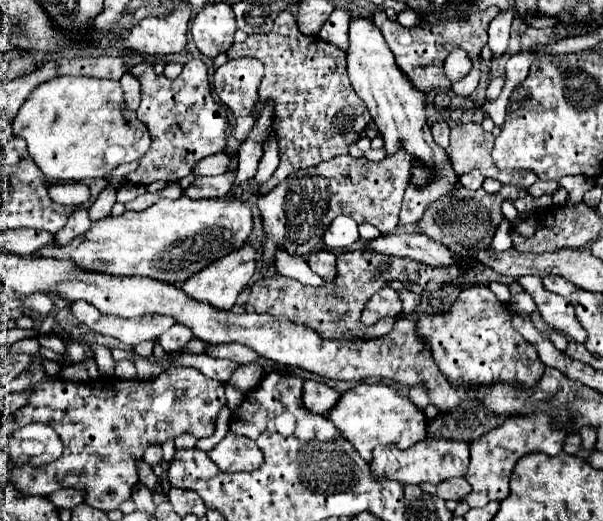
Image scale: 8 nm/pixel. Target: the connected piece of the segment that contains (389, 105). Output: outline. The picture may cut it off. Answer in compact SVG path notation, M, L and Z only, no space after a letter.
M355 16L355 18L351 18L351 24L349 24L347 74L349 74L349 80L355 88L355 92L359 92L359 98L367 104L373 120L377 122L379 132L385 138L387 154L393 154L397 150L397 146L403 146L411 154L411 158L417 158L419 162L435 168L435 178L423 190L417 190L411 182L407 186L403 206L399 212L399 224L403 224L403 226L415 224L433 200L437 200L439 196L443 196L447 192L453 192L455 184L457 184L455 172L451 172L451 166L447 164L447 152L435 144L431 130L427 126L427 118L425 118L427 96L425 96L425 92L415 90L413 84L399 72L399 68L395 66L395 60L393 60L393 52L389 50L381 30L365 16Z

